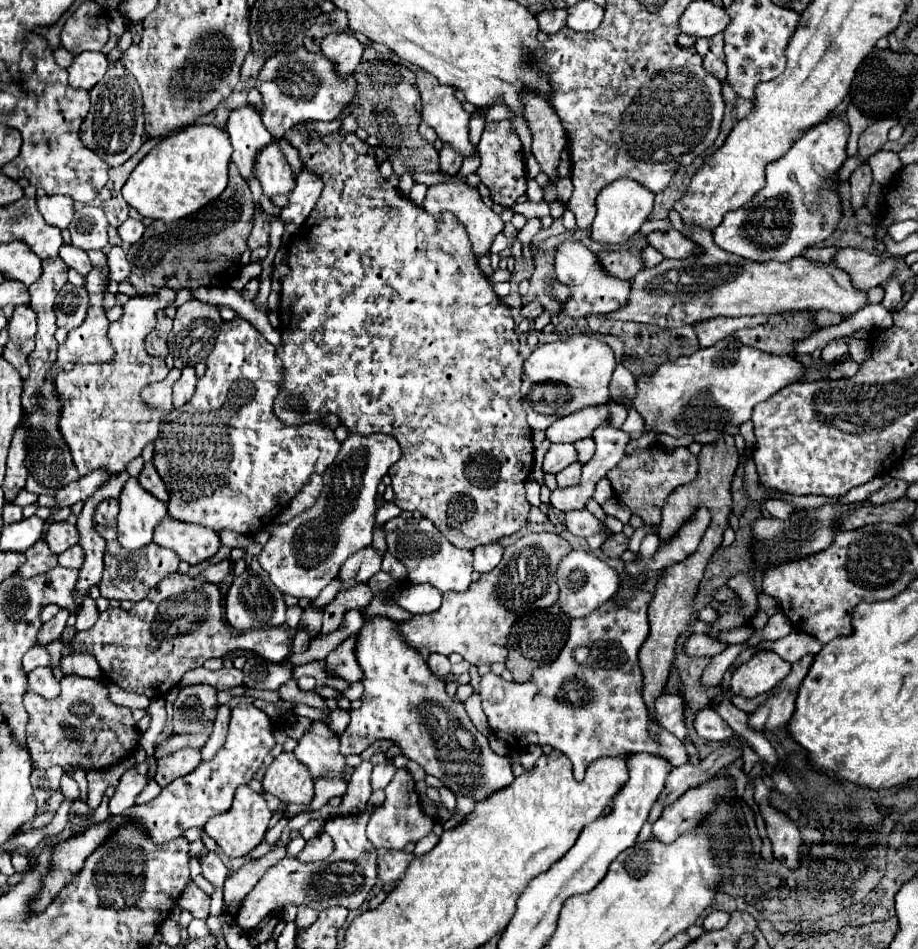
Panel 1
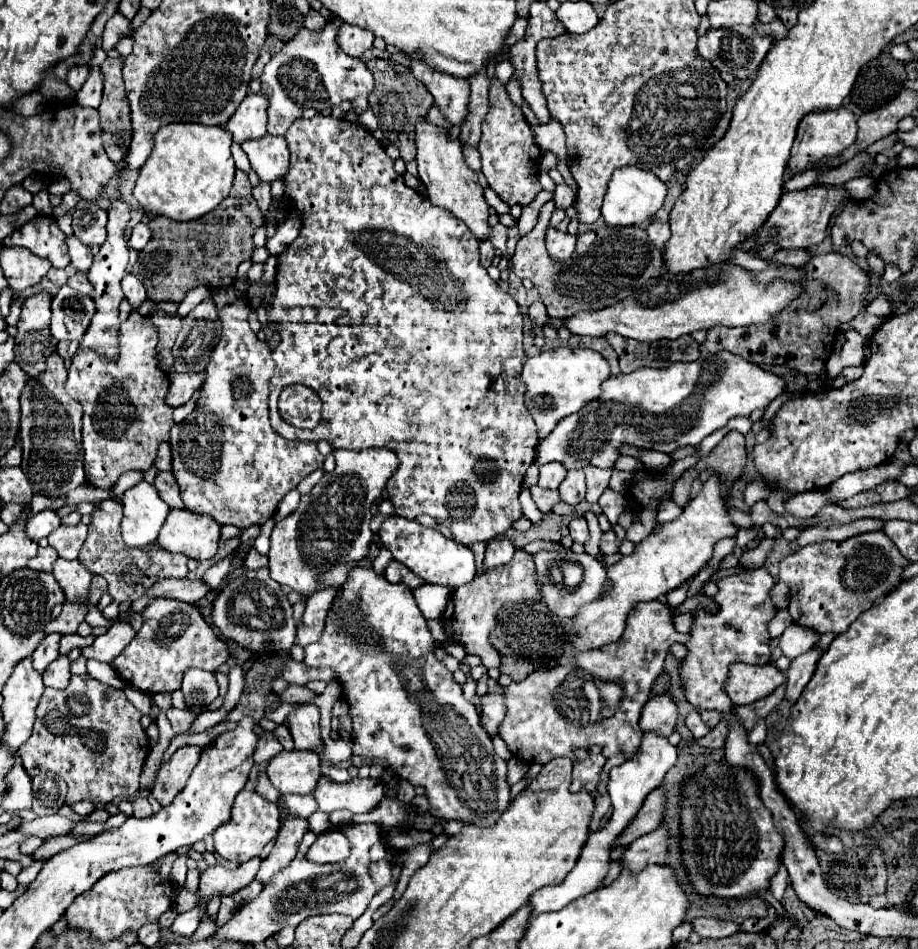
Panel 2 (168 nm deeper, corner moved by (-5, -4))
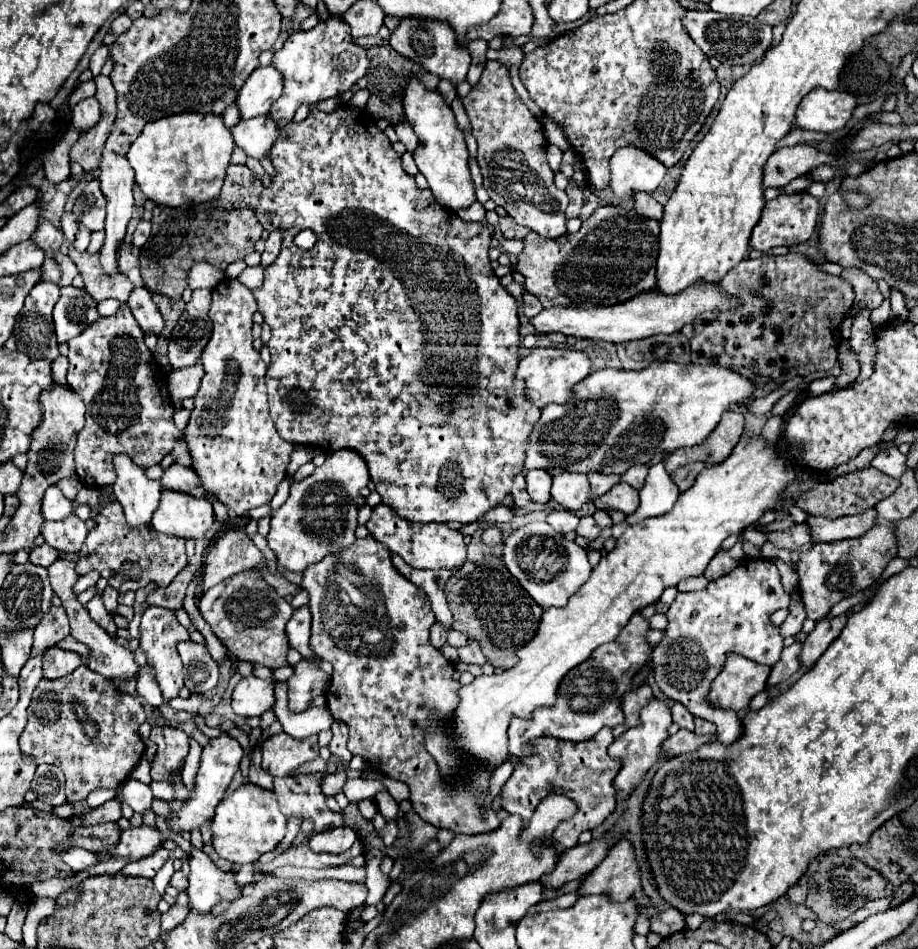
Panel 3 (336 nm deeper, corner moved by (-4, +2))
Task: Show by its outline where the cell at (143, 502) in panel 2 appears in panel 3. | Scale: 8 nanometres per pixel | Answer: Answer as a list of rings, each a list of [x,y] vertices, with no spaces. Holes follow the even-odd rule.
[[[118,453],[114,457],[116,481],[112,485],[116,501],[124,507],[124,515],[130,527],[150,525],[152,513],[160,501],[160,481],[148,479],[128,455]]]

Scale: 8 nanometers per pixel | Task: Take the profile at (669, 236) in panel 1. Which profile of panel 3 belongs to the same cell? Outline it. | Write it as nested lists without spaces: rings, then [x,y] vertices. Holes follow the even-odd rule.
[[[636,193],[634,197],[632,197],[632,201],[634,201],[634,209],[636,209],[636,213],[640,213],[640,215],[644,215],[644,217],[652,217],[652,219],[656,219],[656,221],[660,221],[662,219],[662,205],[658,203],[658,201],[654,201],[652,199],[652,195],[648,195],[648,193]]]

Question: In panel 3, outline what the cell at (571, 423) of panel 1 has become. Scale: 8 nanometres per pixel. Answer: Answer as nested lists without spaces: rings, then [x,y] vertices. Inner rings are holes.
[[[656,363],[644,371],[592,371],[584,381],[572,387],[570,399],[564,405],[552,403],[542,409],[538,423],[532,429],[530,445],[526,447],[524,469],[544,469],[550,475],[560,475],[564,471],[586,475],[624,475],[626,469],[648,463],[656,453],[700,445],[700,441],[704,441],[704,437],[708,437],[708,433],[718,425],[722,411],[728,411],[734,403],[746,401],[754,393],[754,389],[754,383],[750,383],[746,377],[718,365]]]

